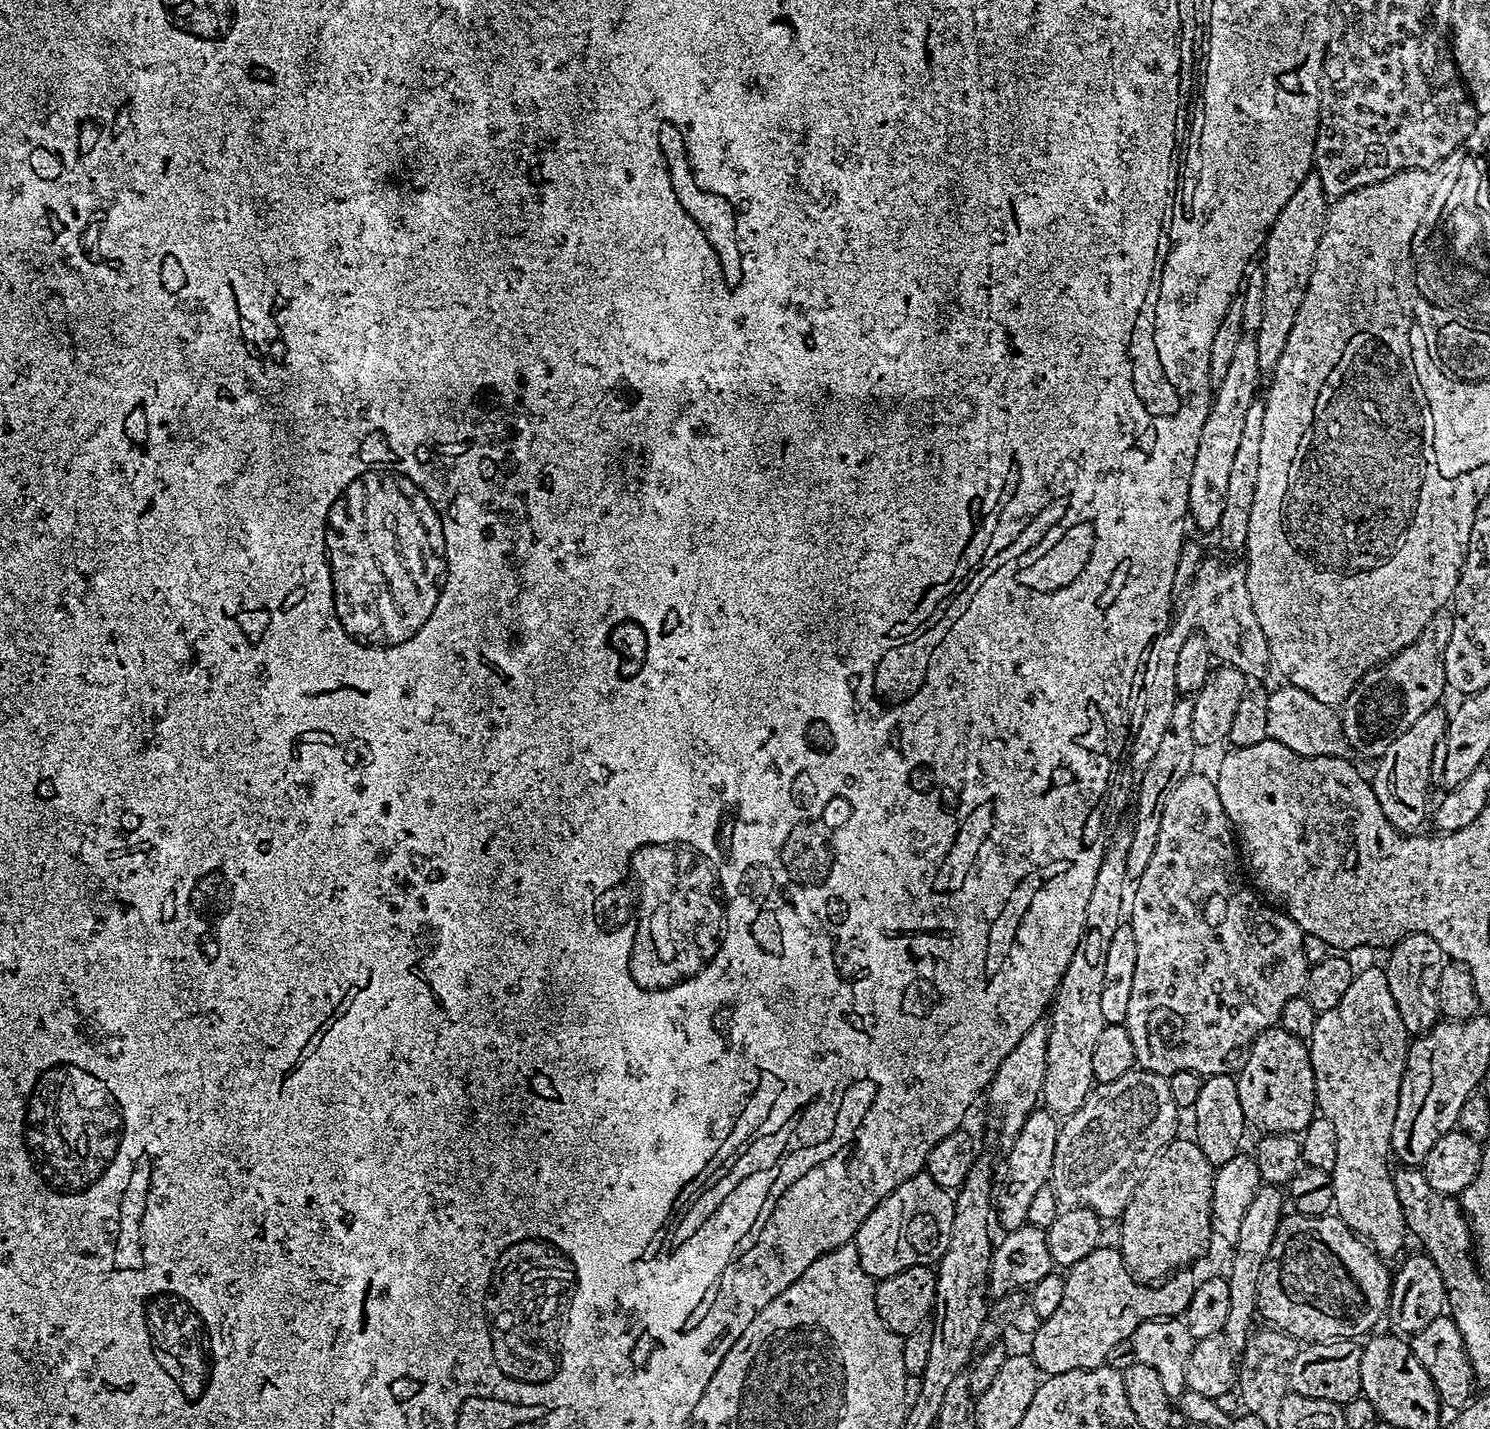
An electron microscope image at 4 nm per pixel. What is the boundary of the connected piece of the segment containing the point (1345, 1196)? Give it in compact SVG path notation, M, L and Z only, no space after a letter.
M1383 967L1364 968L1349 979L1335 1006L1317 1015L1312 1023L1312 1031L1306 1037L1306 1047L1308 1065L1312 1068L1314 1104L1334 1132L1330 1183L1335 1215L1365 1241L1377 1256L1389 1258L1403 1246L1406 1237L1404 1215L1392 1185L1390 1168L1388 1172L1390 1134L1396 1113L1396 1099L1400 1096L1400 1078L1404 1074L1406 1033L1402 1018L1394 1006Z

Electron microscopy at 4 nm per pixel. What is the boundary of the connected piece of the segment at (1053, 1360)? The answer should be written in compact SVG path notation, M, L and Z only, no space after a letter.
M1093 1247L1065 1272L1068 1273L1064 1285L1059 1285L1055 1310L1039 1321L1030 1336L1030 1358L1048 1376L1101 1367L1107 1361L1104 1359L1108 1351L1123 1340L1125 1343L1138 1325L1147 1320L1179 1317L1192 1297L1192 1288L1180 1280L1172 1280L1176 1278L1165 1279L1155 1286L1137 1282L1124 1267L1115 1247Z

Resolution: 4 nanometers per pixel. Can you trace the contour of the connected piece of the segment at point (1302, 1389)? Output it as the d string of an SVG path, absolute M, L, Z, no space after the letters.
M1351 1339L1326 1340L1323 1342L1308 1342L1297 1347L1296 1352L1284 1365L1282 1373L1283 1383L1288 1383L1287 1391L1294 1396L1318 1398L1331 1404L1345 1405L1355 1396L1361 1395L1360 1391L1360 1348L1352 1345Z

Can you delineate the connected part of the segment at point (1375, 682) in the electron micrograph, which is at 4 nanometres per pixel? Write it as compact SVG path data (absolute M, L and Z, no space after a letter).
M1425 624L1410 643L1362 673L1340 701L1340 729L1353 749L1364 748L1375 740L1383 741L1401 726L1418 719L1426 709L1437 707L1436 691L1442 688L1442 632L1434 625Z

